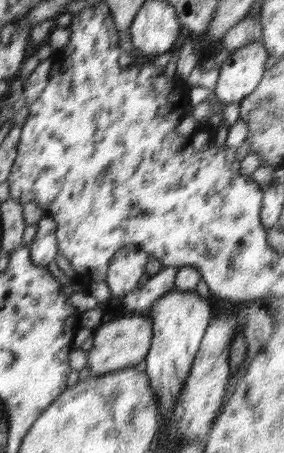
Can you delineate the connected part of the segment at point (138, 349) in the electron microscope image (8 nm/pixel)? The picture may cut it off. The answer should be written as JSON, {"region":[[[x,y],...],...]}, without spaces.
{"region":[[[134,314],[131,317],[117,318],[95,329],[93,346],[87,353],[92,377],[105,376],[106,373],[119,371],[127,366],[137,366],[147,357],[153,335],[152,319]]]}

